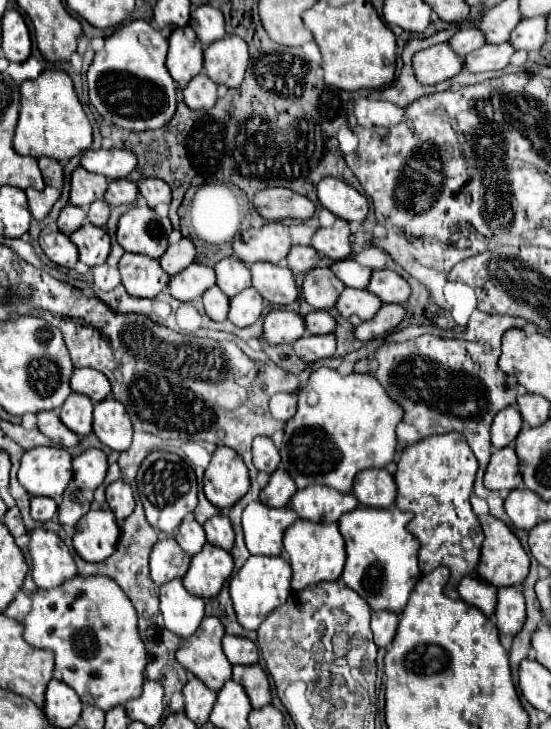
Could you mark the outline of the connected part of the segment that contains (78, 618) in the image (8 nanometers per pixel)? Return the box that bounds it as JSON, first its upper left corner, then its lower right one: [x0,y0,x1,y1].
[22,577,148,711]

